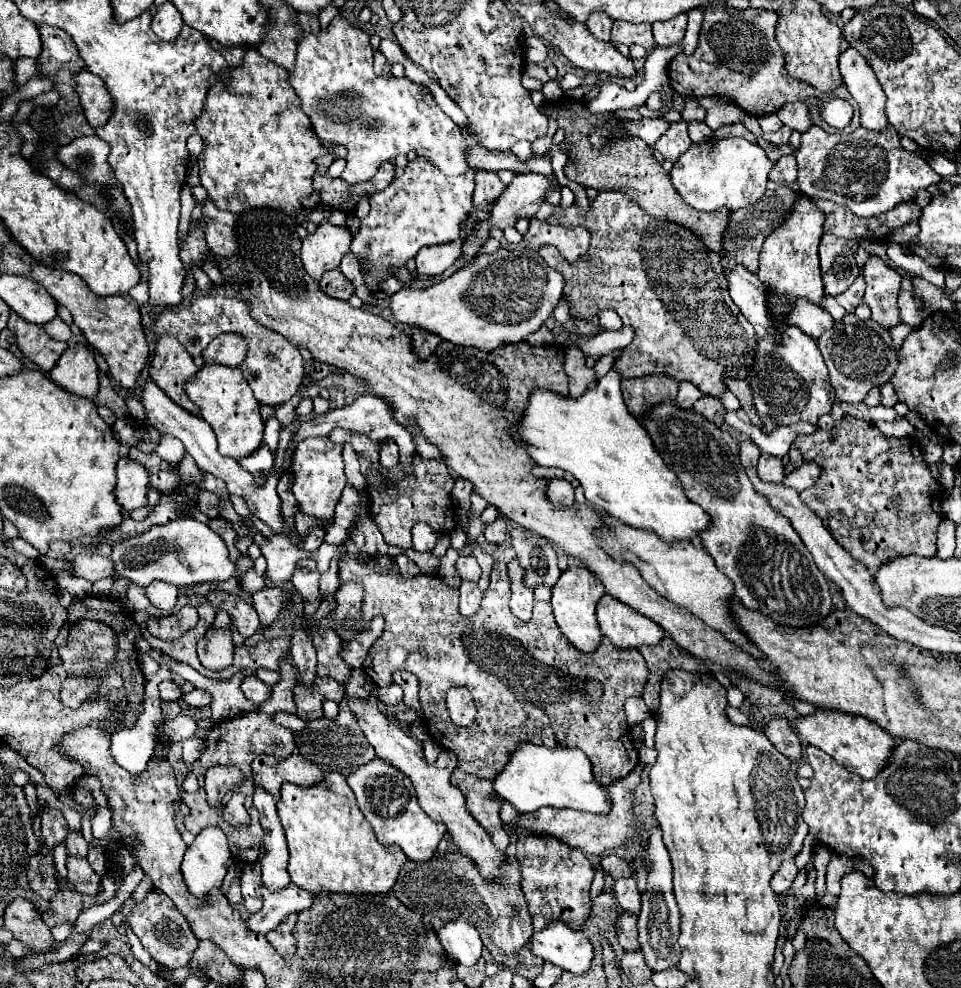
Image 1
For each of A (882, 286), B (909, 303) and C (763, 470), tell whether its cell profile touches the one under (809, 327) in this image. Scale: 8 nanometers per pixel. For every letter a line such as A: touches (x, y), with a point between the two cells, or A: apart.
A: apart
B: apart
C: apart

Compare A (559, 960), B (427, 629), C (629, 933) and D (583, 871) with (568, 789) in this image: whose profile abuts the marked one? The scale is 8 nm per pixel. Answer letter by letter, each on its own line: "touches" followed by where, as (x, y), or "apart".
A: apart
B: touches (558, 747)
C: apart
D: apart

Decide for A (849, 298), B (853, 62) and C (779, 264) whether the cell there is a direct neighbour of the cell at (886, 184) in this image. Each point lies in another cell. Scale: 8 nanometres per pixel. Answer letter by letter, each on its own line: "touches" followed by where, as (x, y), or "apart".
A: apart
B: touches (874, 130)
C: touches (806, 195)

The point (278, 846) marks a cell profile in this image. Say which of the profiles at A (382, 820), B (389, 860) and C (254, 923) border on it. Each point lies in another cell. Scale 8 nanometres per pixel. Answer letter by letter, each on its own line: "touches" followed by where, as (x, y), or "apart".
A: apart
B: touches (285, 840)
C: touches (278, 890)

